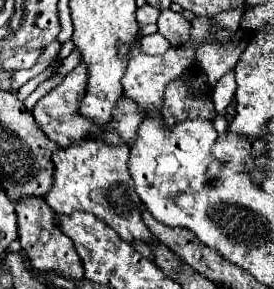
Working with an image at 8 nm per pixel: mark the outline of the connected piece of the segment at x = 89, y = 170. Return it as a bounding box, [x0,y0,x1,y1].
[45,140,159,246]

